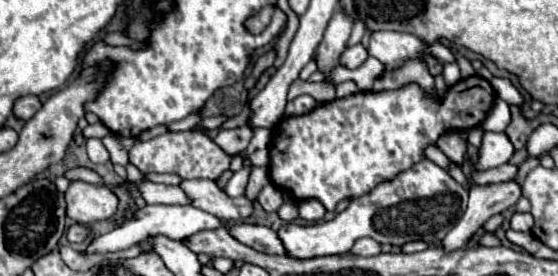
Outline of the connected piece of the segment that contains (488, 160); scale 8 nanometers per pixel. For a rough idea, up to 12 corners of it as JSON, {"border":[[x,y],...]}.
{"border":[[484,130],[474,170],[502,166],[514,154],[506,134]]}

